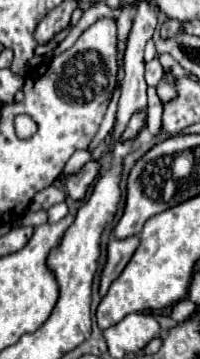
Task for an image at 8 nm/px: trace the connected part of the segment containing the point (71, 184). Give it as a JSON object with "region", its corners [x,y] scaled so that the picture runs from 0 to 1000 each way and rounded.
{"region":[[[435,448],[385,482],[365,482],[365,487],[305,482],[285,499],[305,499],[325,510],[335,543],[365,560],[415,560],[435,532],[445,532],[445,521],[475,510],[475,499],[495,487],[495,465],[505,465],[495,448]]]}

